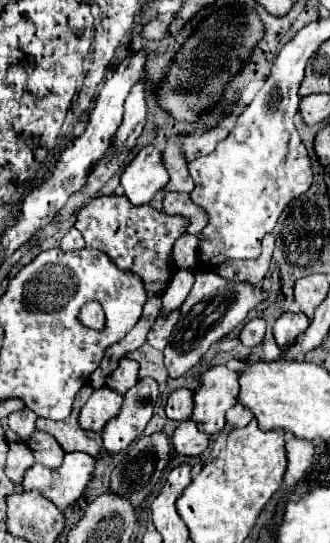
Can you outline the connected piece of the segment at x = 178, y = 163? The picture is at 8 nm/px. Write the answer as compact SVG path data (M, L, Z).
M180 136L168 138L162 160L170 172L170 184L166 186L166 190L192 192L194 184L192 184L192 178L188 176L188 162L184 160L184 154L180 152Z

